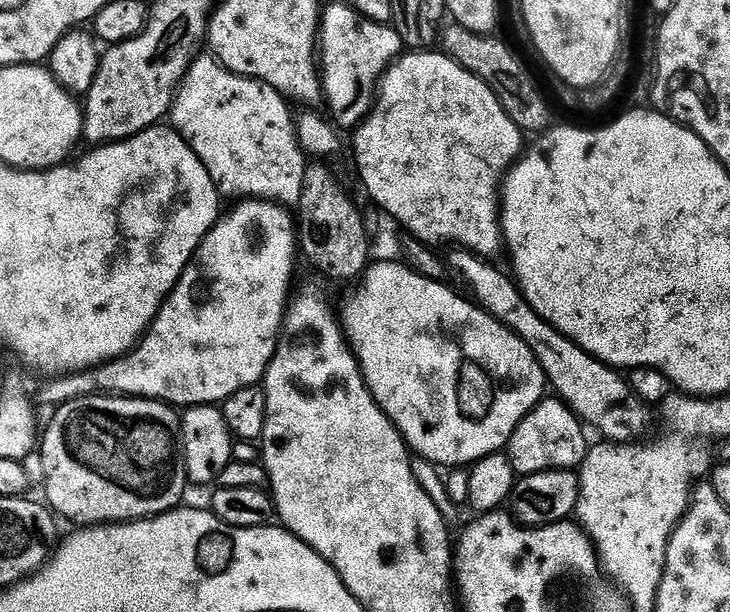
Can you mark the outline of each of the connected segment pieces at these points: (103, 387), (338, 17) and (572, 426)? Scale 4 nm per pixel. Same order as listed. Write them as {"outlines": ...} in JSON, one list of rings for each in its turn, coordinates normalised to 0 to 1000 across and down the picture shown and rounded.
{"outlines":[[[[362,327],[362,399],[356,402],[351,392],[342,392],[340,382],[334,386],[334,366],[312,373],[310,363],[297,358],[295,369],[279,386],[268,417],[219,498],[218,510],[190,560],[158,588],[62,619],[66,623],[47,645],[48,658],[81,663],[114,647],[158,644],[195,654],[218,654],[232,663],[296,663],[315,650],[321,637],[355,629],[378,575],[392,489],[397,480],[395,454],[400,448],[405,418],[408,422],[408,373],[401,355],[399,359],[395,353],[399,353],[396,342]]],[[[475,5],[455,7],[444,20],[444,34],[438,39],[438,72],[436,65],[436,98],[438,103],[440,152],[442,168],[447,167],[453,183],[466,186],[471,180],[471,160],[485,160],[489,157],[493,141],[514,129],[515,119],[523,105],[511,98],[510,90],[519,82],[522,47],[511,39],[508,33],[500,33],[493,21],[477,11]]],[[[747,650],[712,686],[712,694],[696,719],[693,743],[701,758],[701,766],[712,778],[758,768],[789,768],[800,757],[800,748],[805,743],[808,730],[808,719],[800,714],[800,706],[803,706],[801,694],[773,655],[766,650]]]]}

